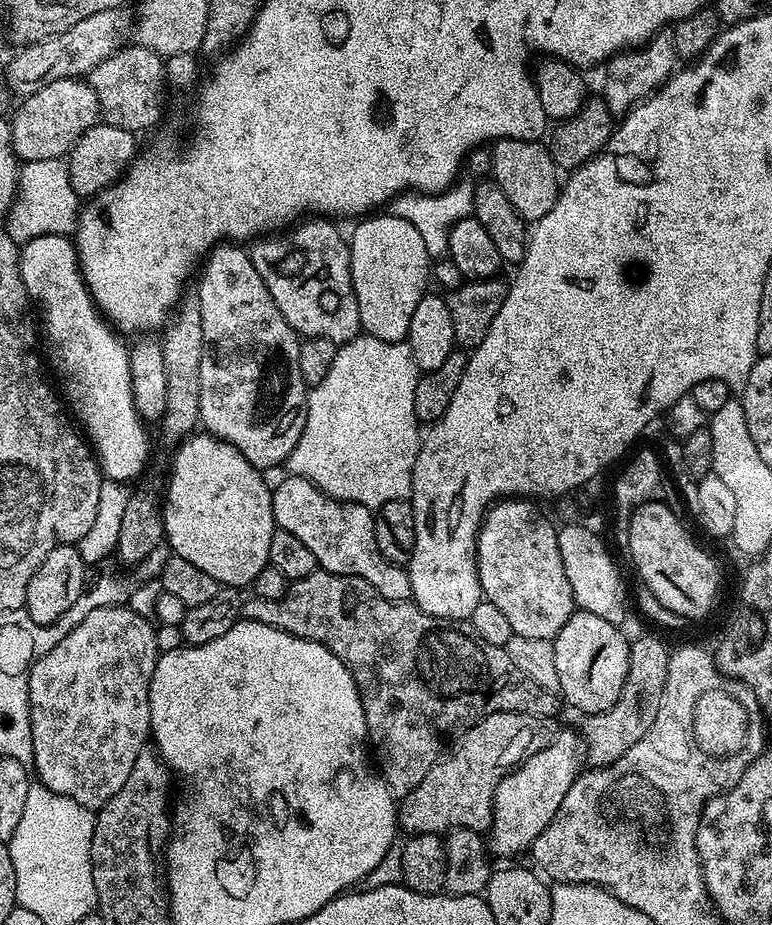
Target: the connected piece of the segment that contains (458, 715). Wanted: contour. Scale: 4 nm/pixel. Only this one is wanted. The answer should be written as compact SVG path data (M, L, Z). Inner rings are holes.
M317 570L314 574L310 574L306 578L291 581L286 594L282 598L267 600L266 598L258 598L253 595L251 598L245 599L240 615L245 620L257 620L263 624L274 626L278 630L290 633L291 636L306 638L319 644L325 644L347 666L360 691L362 710L366 714L370 748L374 753L374 760L378 765L378 771L384 777L384 781L388 783L388 787L392 789L393 796L397 798L408 796L410 790L414 786L418 786L418 782L422 782L422 778L426 778L429 770L445 755L446 747L444 748L444 743L451 736L453 738L463 736L468 729L473 728L482 718L486 718L495 712L521 712L522 714L537 716L538 718L546 718L547 716L556 718L559 717L560 704L562 708L562 700L557 693L545 690L544 687L538 686L538 682L532 681L531 678L526 678L526 674L522 674L522 670L518 670L518 666L514 666L514 662L510 662L510 654L507 647L499 648L486 642L486 639L477 636L474 626L468 620L447 620L441 616L426 614L414 602L387 600L378 594L378 590L373 584L357 576L347 576L346 574L334 574L333 572Z

